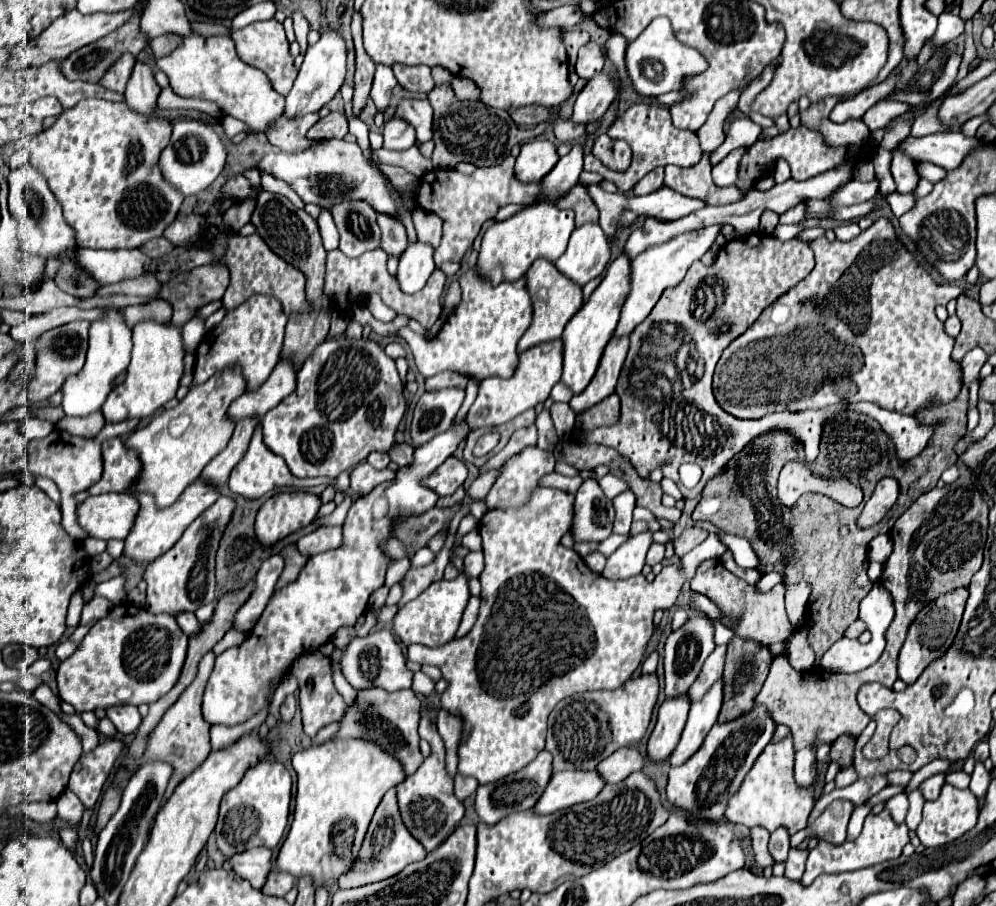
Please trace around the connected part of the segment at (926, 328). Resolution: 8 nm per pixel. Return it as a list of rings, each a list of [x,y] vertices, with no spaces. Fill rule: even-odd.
[[[880,217],[876,219],[866,231],[862,231],[856,239],[842,243],[842,241],[828,241],[826,237],[808,241],[810,249],[816,255],[816,267],[810,271],[806,279],[802,279],[798,285],[794,285],[790,291],[786,291],[778,301],[774,301],[768,309],[762,311],[762,315],[738,337],[734,339],[722,353],[716,371],[714,371],[714,397],[720,403],[722,409],[732,413],[740,419],[760,419],[770,413],[778,411],[804,411],[804,409],[822,409],[828,405],[834,405],[836,401],[870,401],[880,405],[882,409],[896,411],[902,415],[916,415],[924,407],[932,403],[950,403],[956,399],[956,395],[962,389],[962,369],[960,363],[952,359],[952,345],[954,339],[944,333],[944,323],[938,321],[934,307],[946,305],[950,299],[956,299],[962,293],[962,287],[958,285],[936,285],[928,271],[920,267],[912,253],[904,245],[900,245],[894,227],[888,219]]]

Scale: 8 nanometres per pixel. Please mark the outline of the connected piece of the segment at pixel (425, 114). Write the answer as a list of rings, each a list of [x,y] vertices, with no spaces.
[[[400,99],[394,115],[416,129],[418,143],[432,139],[432,107],[428,99]]]

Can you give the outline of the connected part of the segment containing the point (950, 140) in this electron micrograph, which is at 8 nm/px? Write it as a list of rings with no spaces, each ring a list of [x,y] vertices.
[[[946,131],[946,133],[932,133],[926,137],[912,137],[908,135],[902,143],[894,147],[894,151],[902,151],[910,159],[930,161],[944,169],[956,169],[964,159],[968,149],[980,145],[978,139],[964,137],[960,131]]]

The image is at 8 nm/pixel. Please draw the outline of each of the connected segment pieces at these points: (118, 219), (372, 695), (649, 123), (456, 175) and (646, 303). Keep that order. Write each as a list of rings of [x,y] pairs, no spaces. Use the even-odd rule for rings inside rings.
[[[84,99],[76,107],[64,111],[58,121],[32,137],[30,141],[30,165],[46,179],[54,197],[60,201],[64,219],[76,229],[76,241],[80,247],[92,249],[132,249],[112,245],[142,245],[148,239],[160,237],[164,229],[176,219],[184,197],[176,197],[176,189],[168,185],[158,169],[158,155],[168,145],[172,133],[170,121],[156,121],[156,125],[144,125],[124,101]]]
[[[360,689],[354,703],[346,707],[346,713],[340,719],[340,729],[336,731],[334,739],[364,739],[374,741],[386,753],[396,757],[404,773],[414,773],[424,759],[418,749],[418,721],[420,721],[420,699],[412,689],[400,691],[386,691],[386,689]]]
[[[632,105],[622,117],[618,117],[614,121],[614,125],[610,127],[610,137],[612,139],[624,139],[630,147],[632,147],[632,165],[628,171],[624,173],[616,173],[608,167],[604,167],[594,155],[584,155],[584,171],[594,171],[598,175],[602,175],[606,181],[612,181],[618,189],[628,191],[632,185],[636,185],[648,171],[656,169],[658,165],[680,165],[680,167],[692,167],[696,165],[696,161],[700,161],[702,149],[698,143],[698,137],[694,131],[684,131],[684,129],[676,129],[672,125],[668,107],[662,105]]]
[[[508,157],[504,159],[504,163],[478,169],[472,175],[462,175],[456,169],[436,169],[422,177],[420,189],[416,193],[418,207],[422,207],[424,211],[432,211],[444,219],[442,241],[434,253],[436,265],[442,265],[446,261],[462,261],[476,235],[480,233],[484,221],[496,217],[500,207],[508,203],[532,203],[540,195],[538,183],[520,183],[518,179],[514,179],[512,167],[514,157]]]
[[[720,225],[704,227],[704,229],[692,231],[692,233],[682,233],[664,245],[654,245],[652,249],[646,249],[644,253],[640,253],[630,265],[630,293],[626,297],[626,303],[620,313],[620,321],[618,321],[612,337],[630,335],[630,331],[650,315],[650,311],[656,305],[656,301],[660,299],[662,291],[666,287],[678,285],[684,279],[688,267],[710,249],[718,231],[720,231]]]

